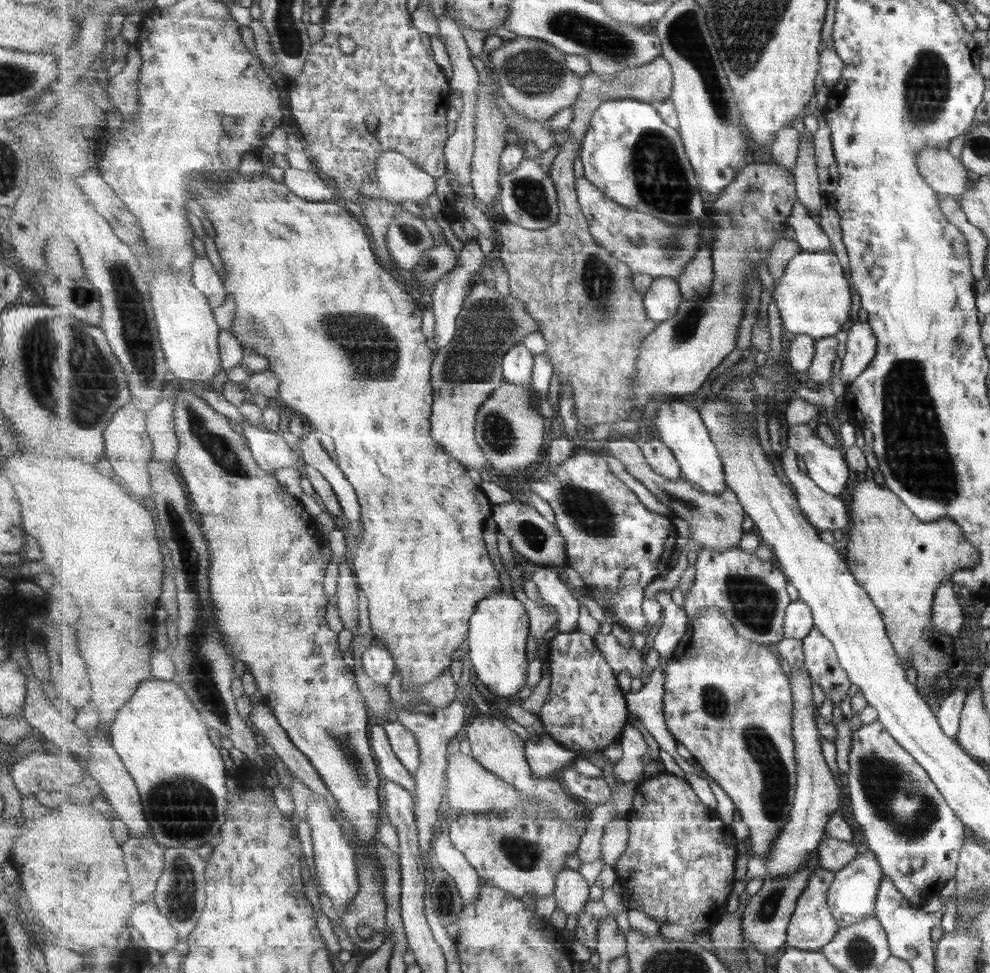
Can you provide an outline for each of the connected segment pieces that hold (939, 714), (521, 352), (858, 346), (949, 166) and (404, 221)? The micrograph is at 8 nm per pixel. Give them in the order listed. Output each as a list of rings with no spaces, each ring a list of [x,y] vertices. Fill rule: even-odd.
[[[955,686],[947,697],[939,701],[938,709],[934,712],[940,729],[951,740],[956,740],[958,733],[958,720],[966,696],[966,690],[963,687]]]
[[[520,342],[505,355],[504,380],[507,383],[533,390],[531,386],[531,382],[533,382],[533,364],[535,364],[535,355],[523,342]]]
[[[857,321],[847,327],[846,354],[843,357],[840,380],[847,386],[872,362],[876,354],[877,340],[869,324]]]
[[[925,147],[915,153],[915,168],[935,196],[957,200],[969,184],[965,168],[947,149]]]
[[[400,210],[391,221],[387,239],[395,265],[412,272],[421,262],[424,252],[436,245],[431,230],[425,226],[421,217],[413,216],[405,210]]]

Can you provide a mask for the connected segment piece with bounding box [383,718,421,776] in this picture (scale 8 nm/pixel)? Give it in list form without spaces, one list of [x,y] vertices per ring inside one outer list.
[[[394,719],[383,720],[390,743],[395,754],[413,776],[420,767],[420,748],[415,733],[412,733],[404,724]]]

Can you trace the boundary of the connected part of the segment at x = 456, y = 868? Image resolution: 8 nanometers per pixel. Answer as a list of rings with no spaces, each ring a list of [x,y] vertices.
[[[438,832],[432,842],[435,864],[445,869],[455,880],[464,904],[475,902],[480,893],[481,877],[469,859],[454,845],[450,835]]]

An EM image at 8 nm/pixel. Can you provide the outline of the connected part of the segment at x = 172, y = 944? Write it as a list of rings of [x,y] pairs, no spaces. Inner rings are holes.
[[[153,899],[136,903],[129,922],[133,936],[146,948],[165,953],[173,951],[181,940],[178,930]]]

